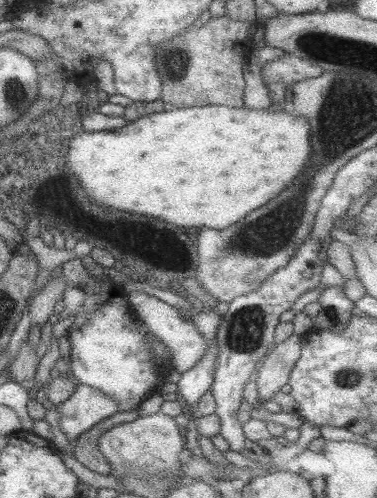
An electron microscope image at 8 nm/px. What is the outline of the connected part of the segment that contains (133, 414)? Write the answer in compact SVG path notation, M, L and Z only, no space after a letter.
M136 405L132 411L118 411L108 419L96 423L90 431L71 442L73 456L88 469L102 475L110 475L110 462L106 462L106 456L102 456L102 452L98 450L98 437L120 423L134 421L139 416L138 411L139 406Z

